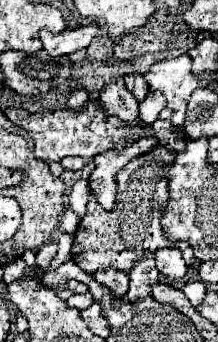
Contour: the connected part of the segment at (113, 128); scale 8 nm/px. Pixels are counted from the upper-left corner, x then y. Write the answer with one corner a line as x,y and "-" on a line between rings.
90,99
88,103
84,103
84,107
76,111
76,119
72,111
62,111
58,115
52,111
38,111
28,115
28,119
20,123
20,127
24,127
34,141
34,157
48,165
54,161
62,161
68,155
92,159
100,151
128,147
128,125
116,115
110,115
100,99

